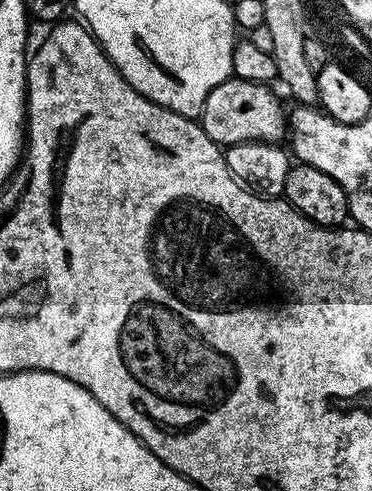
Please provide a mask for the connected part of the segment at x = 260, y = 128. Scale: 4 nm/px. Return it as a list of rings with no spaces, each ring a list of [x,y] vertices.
[[[237,78],[228,79],[216,86],[202,107],[200,123],[204,134],[208,134],[208,138],[212,138],[212,142],[219,146],[257,140],[262,140],[265,144],[279,143],[288,132],[288,112],[287,109],[282,109],[282,104],[272,89],[265,84],[244,82]]]

